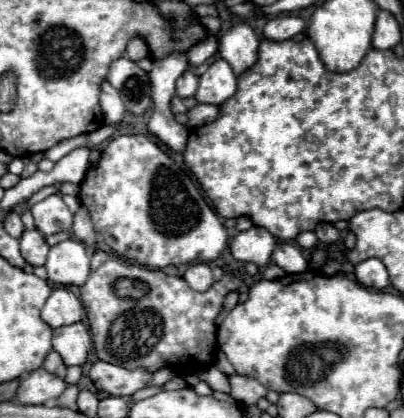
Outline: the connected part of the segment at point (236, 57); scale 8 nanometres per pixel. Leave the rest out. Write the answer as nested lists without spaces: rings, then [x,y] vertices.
[[[235,24],[219,40],[219,56],[229,62],[233,72],[241,76],[259,60],[259,38],[247,24]]]

